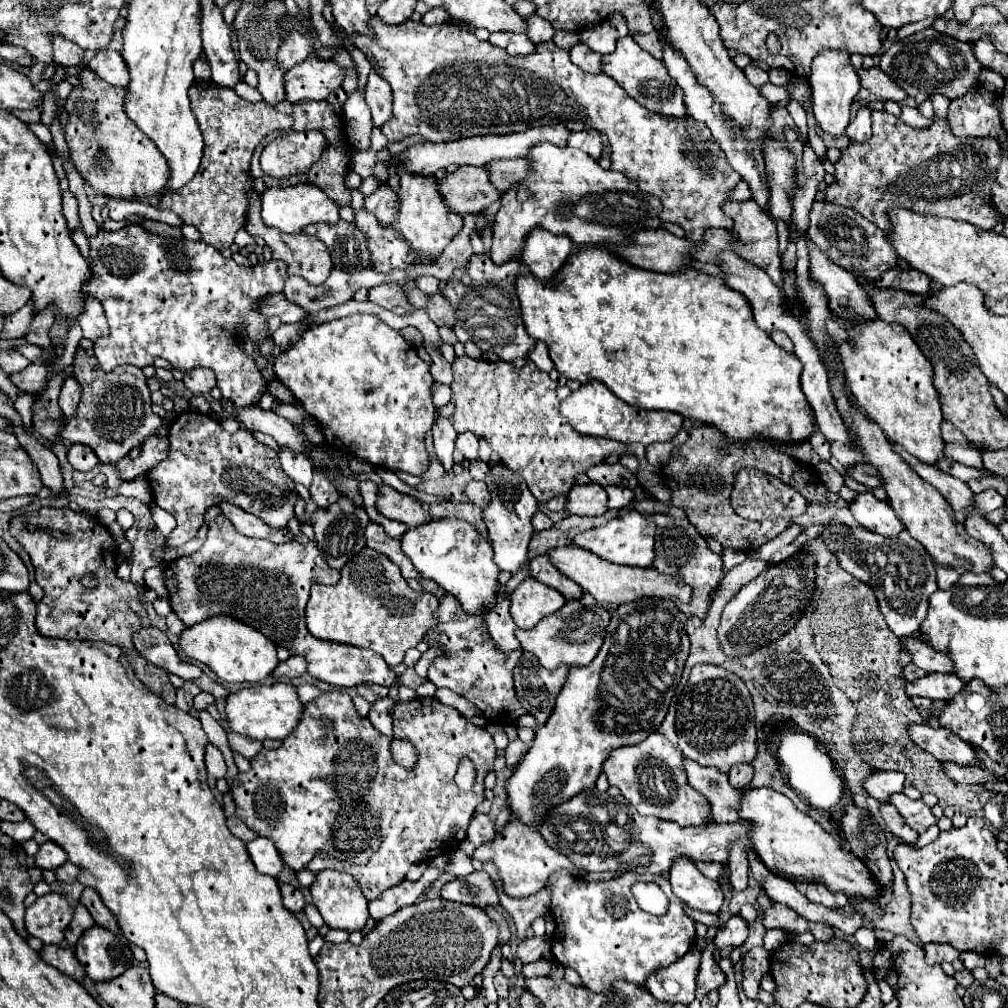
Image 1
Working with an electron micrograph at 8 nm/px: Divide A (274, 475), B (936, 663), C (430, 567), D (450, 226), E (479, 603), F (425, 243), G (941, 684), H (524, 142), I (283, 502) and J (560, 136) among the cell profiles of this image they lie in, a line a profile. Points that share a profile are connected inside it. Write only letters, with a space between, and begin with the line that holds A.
A I
B
C E
D F
G
H J

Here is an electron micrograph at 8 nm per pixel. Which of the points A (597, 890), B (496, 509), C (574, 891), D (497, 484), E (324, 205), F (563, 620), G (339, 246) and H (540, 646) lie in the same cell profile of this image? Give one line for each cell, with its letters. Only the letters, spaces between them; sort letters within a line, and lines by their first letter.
A C
B D
E
F H
G

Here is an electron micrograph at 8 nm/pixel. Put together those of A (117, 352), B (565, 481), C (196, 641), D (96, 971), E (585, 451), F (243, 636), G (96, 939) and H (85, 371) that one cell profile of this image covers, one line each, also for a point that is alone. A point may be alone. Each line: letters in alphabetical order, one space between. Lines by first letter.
A
B E
C F
D G
H

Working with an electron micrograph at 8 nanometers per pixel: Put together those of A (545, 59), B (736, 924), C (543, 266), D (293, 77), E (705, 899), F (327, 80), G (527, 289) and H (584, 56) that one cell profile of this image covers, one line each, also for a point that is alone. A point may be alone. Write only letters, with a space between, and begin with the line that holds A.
A
B
C
D F
E
G
H

